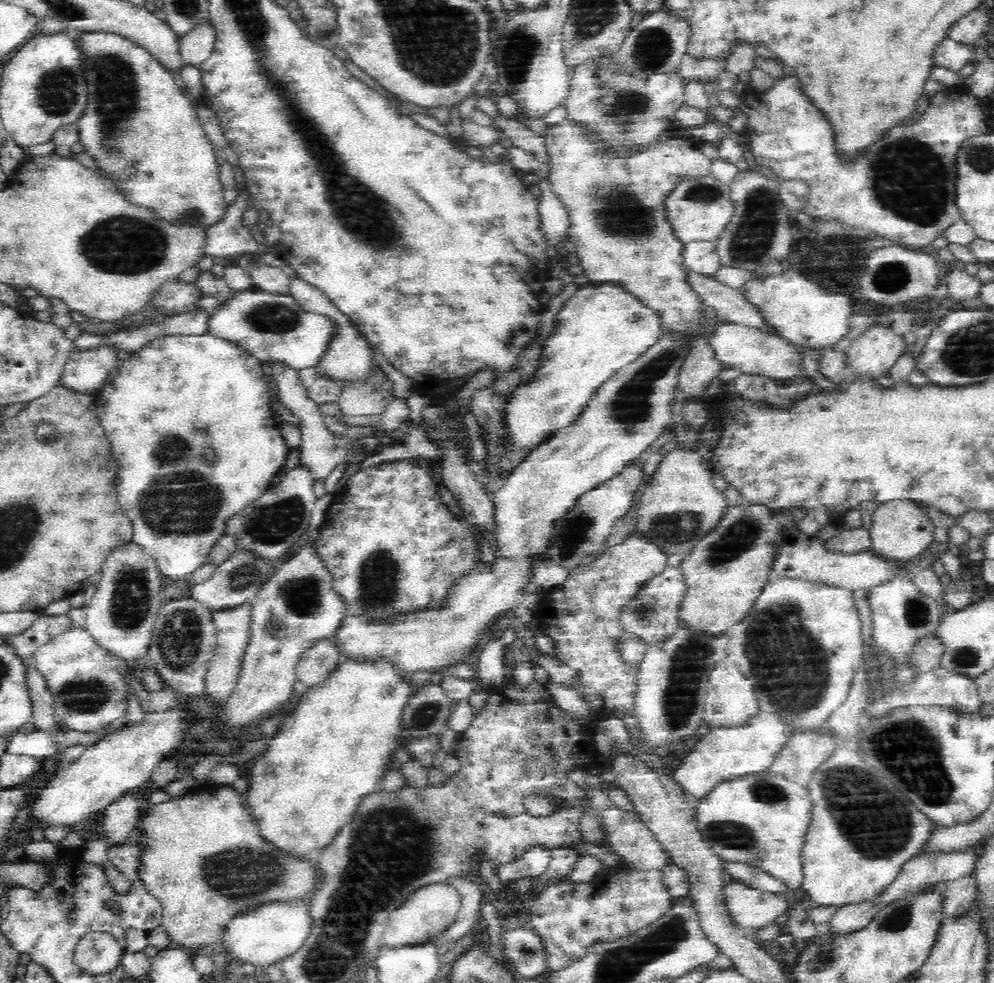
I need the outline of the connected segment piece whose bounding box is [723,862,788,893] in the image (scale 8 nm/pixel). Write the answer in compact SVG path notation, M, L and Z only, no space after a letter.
M724 862L723 871L730 874L732 881L738 881L769 893L785 893L788 889L778 878L743 862Z

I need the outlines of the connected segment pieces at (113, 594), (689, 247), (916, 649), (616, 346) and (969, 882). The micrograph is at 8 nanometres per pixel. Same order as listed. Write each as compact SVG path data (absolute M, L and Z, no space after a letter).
M134 541L112 550L104 561L96 593L84 607L85 629L100 648L128 664L147 657L155 620L164 603L160 597L161 578L154 557L146 554Z
M699 240L683 243L683 267L698 274L715 276L721 268L720 256L716 254L715 242Z
M935 635L917 638L907 656L907 666L915 674L926 674L939 668L939 662L943 654L943 646Z
M606 283L581 288L561 306L559 311L556 314L554 332L546 339L540 352L538 360L540 366L528 380L520 382L510 392L501 408L503 426L501 444L506 453L514 450L532 450L555 430L568 426L594 396L594 392L600 388L604 379L640 358L640 355L654 346L663 334L656 310L646 308L630 293L615 284Z
M974 875L948 882L942 888L941 913L946 917L963 915L976 900L977 891L978 882Z

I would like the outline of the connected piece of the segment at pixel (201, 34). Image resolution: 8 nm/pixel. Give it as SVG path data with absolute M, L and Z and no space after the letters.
M208 19L204 20L202 24L198 24L196 28L180 37L179 52L183 62L199 67L212 55L214 43L215 32L209 25Z

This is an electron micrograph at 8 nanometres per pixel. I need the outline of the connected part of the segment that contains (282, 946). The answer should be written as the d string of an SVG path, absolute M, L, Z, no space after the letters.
M272 902L232 918L226 924L226 932L222 937L238 959L250 964L274 964L298 952L311 936L312 928L314 928L314 917L310 913L308 903Z

